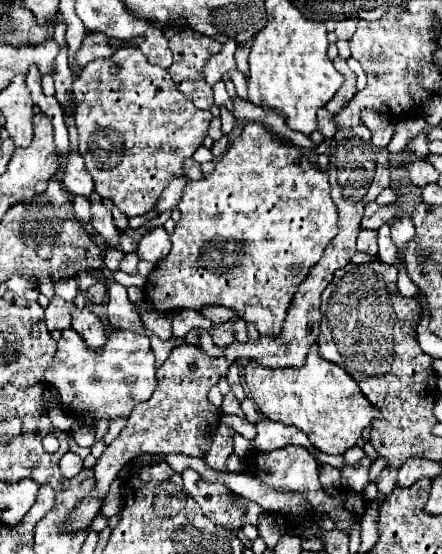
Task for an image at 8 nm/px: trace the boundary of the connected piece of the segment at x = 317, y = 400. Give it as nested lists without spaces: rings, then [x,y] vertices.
[[[317,345],[309,349],[307,361],[301,369],[269,369],[255,361],[247,361],[243,379],[247,397],[257,403],[267,419],[301,429],[321,453],[343,455],[357,445],[363,429],[373,419],[379,419],[379,411],[371,407],[355,379],[339,365],[321,359]]]

